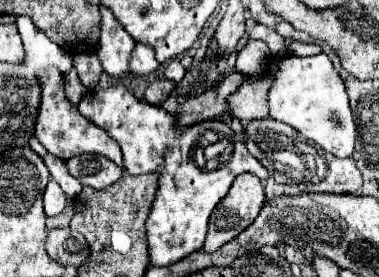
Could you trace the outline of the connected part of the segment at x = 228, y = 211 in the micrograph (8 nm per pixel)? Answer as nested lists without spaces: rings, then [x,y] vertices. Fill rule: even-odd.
[[[242,174],[234,180],[222,204],[214,208],[208,224],[204,252],[214,252],[236,238],[258,216],[264,204],[264,188],[254,174]]]

